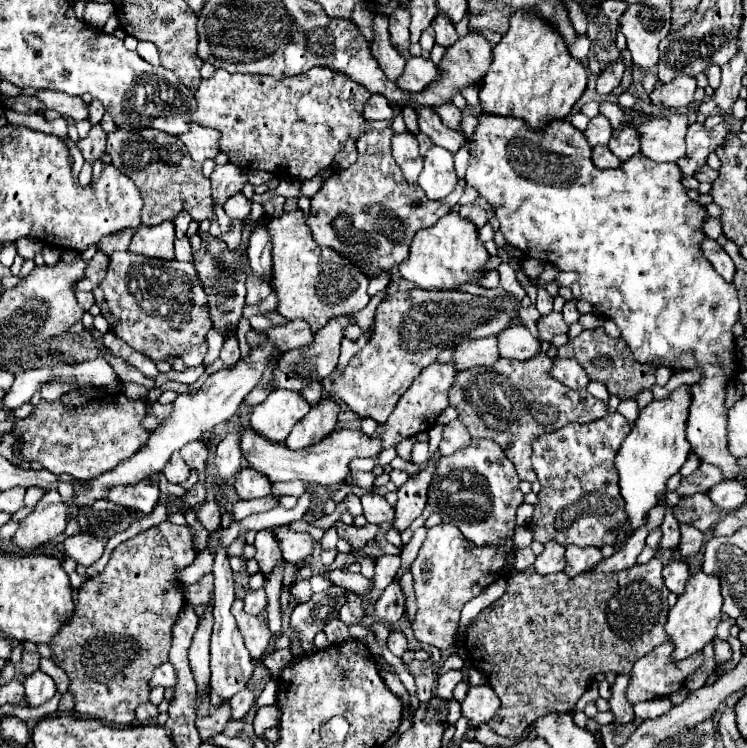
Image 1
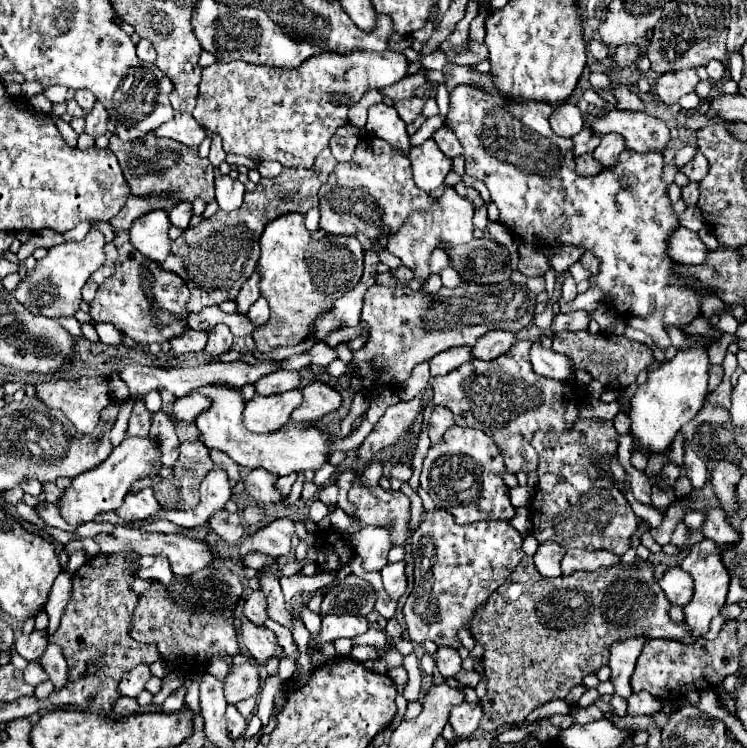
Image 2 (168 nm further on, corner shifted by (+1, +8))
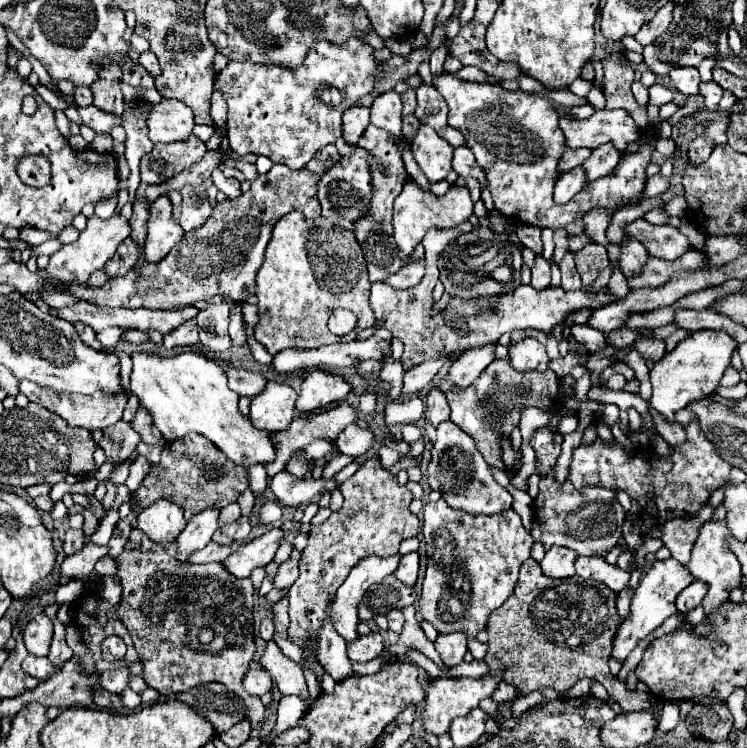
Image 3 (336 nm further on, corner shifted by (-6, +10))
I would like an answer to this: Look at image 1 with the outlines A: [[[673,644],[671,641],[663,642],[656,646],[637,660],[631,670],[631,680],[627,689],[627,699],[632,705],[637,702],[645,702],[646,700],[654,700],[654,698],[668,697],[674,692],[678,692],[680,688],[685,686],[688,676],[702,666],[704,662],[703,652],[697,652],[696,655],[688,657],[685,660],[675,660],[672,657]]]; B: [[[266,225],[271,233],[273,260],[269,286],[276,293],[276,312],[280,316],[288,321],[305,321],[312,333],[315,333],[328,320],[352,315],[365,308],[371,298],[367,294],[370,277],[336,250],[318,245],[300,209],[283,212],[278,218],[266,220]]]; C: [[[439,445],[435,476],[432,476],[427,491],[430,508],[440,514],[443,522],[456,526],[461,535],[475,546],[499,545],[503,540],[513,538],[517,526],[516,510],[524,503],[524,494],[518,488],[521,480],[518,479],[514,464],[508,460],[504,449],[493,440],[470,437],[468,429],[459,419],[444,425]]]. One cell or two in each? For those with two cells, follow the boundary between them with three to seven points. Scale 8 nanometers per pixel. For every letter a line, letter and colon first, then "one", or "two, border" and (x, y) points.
A: one
B: one
C: two, border (471, 437), (465, 447), (455, 450), (449, 455), (439, 456)

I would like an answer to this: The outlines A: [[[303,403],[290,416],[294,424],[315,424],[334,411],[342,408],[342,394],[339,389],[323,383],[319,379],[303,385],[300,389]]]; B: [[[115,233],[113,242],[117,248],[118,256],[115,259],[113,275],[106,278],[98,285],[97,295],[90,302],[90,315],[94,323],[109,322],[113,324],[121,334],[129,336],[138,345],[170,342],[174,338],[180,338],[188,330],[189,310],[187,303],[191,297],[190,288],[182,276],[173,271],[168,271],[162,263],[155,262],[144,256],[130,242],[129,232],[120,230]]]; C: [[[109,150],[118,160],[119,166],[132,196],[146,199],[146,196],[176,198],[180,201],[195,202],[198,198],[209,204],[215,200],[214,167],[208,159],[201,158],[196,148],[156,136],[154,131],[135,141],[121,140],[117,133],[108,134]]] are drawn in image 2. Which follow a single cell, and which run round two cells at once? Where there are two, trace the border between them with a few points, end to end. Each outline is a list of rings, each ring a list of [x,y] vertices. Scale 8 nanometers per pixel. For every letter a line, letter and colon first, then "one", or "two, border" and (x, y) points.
A: one
B: one
C: one

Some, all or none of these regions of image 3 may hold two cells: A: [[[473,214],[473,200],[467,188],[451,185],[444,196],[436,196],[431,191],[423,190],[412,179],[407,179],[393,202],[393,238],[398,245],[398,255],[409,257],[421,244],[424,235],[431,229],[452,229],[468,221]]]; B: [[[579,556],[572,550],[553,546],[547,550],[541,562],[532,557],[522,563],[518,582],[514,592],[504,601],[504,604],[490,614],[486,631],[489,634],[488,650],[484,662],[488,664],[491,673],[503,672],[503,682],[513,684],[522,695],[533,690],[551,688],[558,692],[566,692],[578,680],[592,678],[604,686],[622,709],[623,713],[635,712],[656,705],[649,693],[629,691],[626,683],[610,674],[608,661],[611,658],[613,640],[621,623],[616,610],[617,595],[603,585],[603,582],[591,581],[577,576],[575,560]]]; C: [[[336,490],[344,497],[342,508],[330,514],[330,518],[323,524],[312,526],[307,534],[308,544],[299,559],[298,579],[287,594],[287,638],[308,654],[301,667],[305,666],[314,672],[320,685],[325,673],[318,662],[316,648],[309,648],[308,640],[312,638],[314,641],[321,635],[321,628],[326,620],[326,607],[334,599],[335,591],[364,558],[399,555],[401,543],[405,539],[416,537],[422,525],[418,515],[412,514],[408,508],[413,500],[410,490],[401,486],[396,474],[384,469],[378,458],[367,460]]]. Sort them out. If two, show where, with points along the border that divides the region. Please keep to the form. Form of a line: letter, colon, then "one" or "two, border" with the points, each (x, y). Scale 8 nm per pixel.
A: one
B: two, border (539, 562), (541, 571), (547, 577), (565, 578), (576, 575)
C: one

